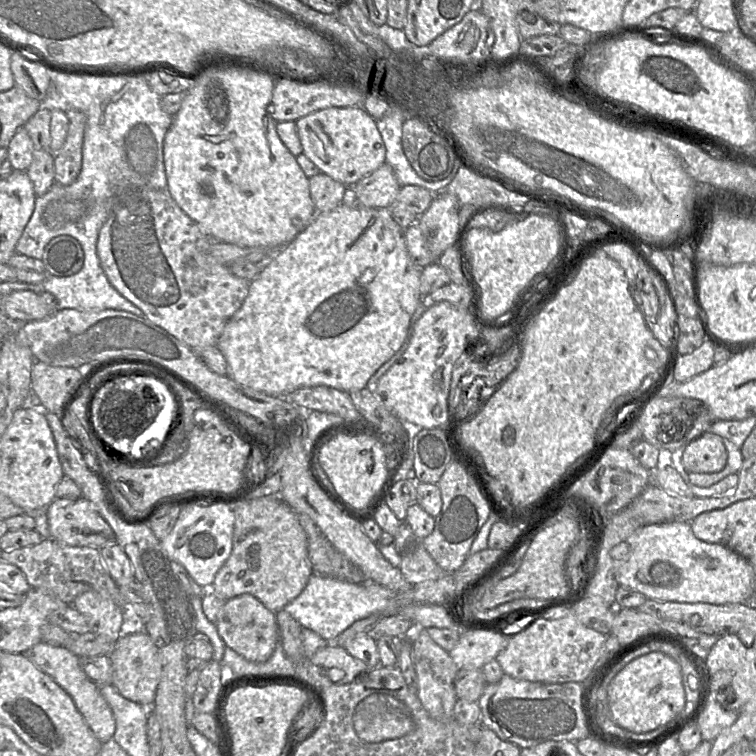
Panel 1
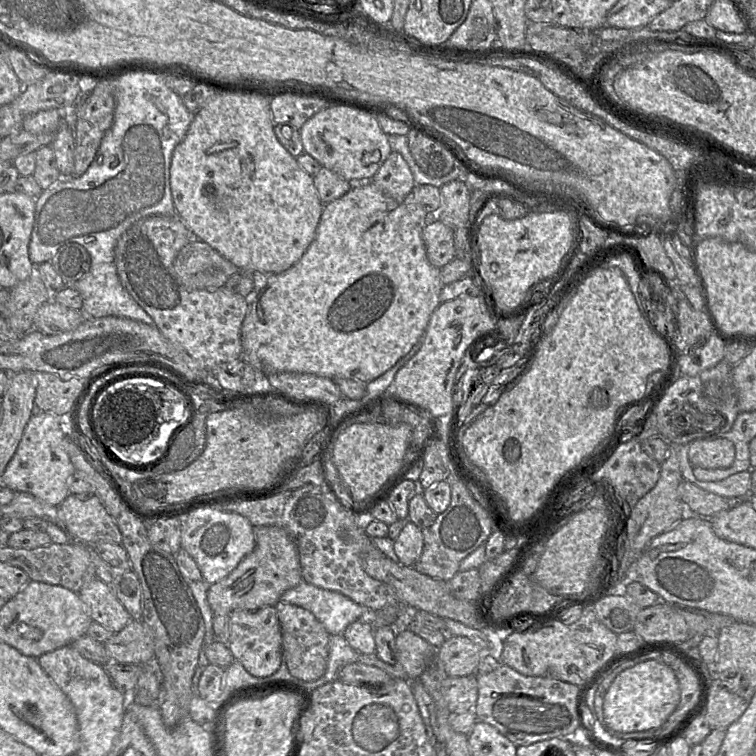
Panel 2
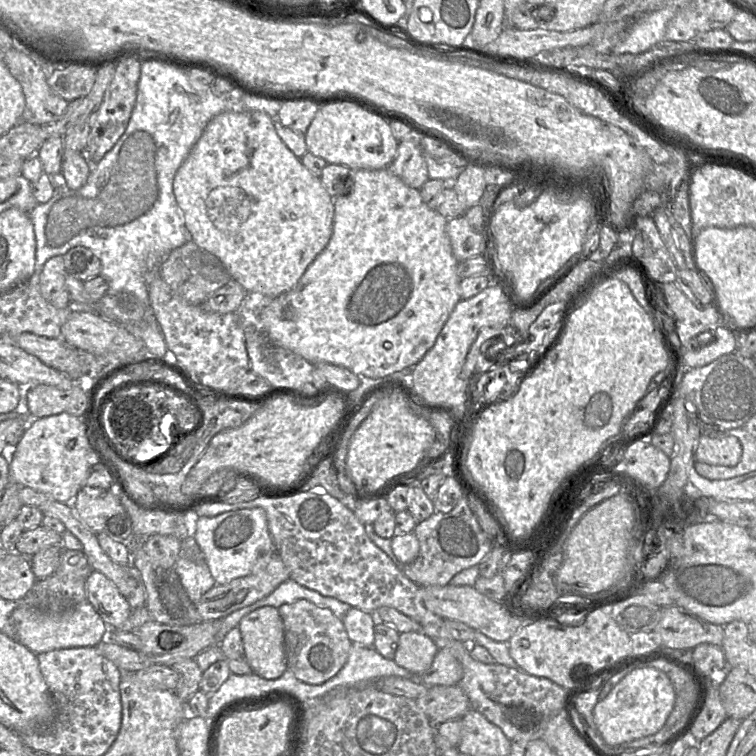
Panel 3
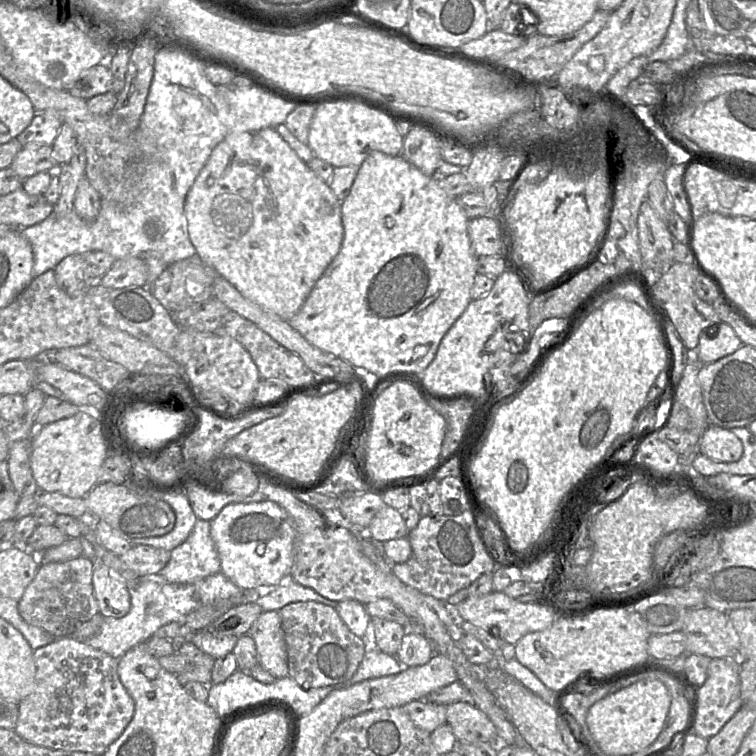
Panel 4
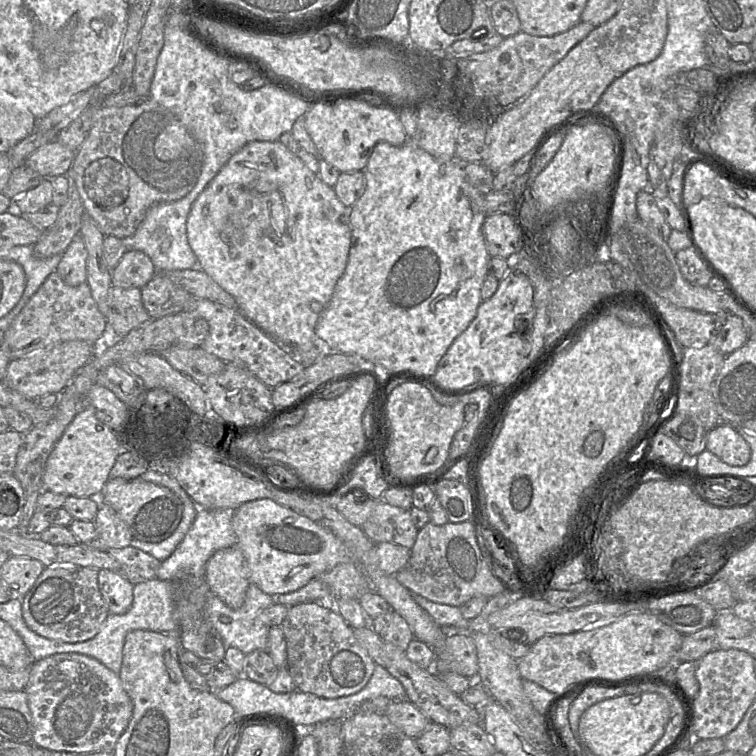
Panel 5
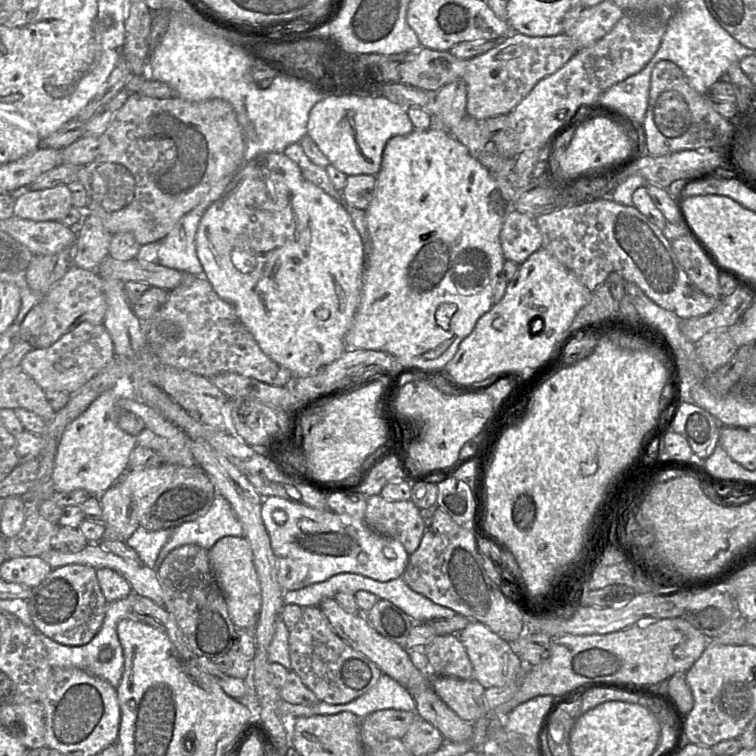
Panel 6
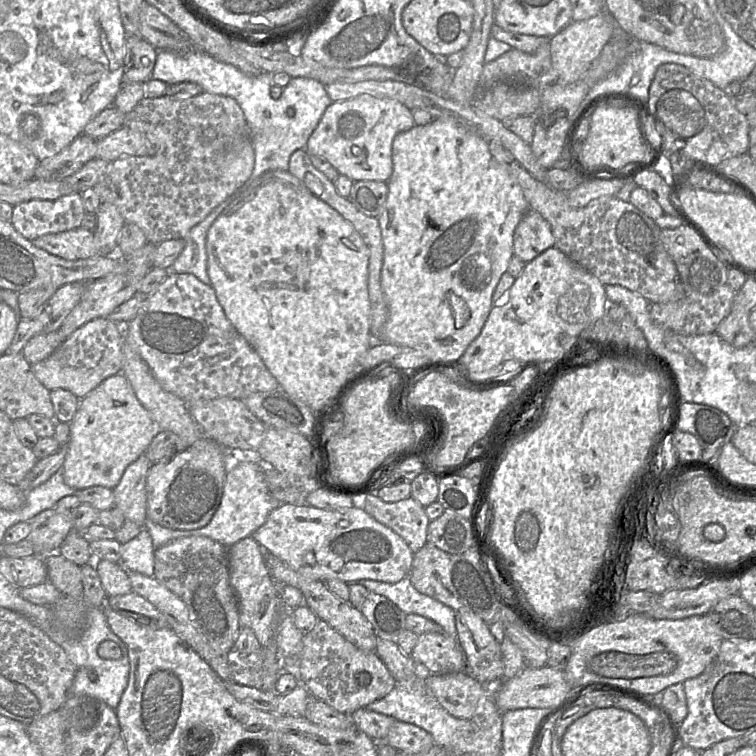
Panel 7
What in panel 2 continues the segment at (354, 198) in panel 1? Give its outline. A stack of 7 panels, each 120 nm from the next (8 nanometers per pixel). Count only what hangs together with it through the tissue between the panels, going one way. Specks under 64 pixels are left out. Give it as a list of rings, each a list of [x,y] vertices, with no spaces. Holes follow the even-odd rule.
[[[398,152],[389,155],[370,181],[398,202],[403,202],[416,186],[408,163]]]

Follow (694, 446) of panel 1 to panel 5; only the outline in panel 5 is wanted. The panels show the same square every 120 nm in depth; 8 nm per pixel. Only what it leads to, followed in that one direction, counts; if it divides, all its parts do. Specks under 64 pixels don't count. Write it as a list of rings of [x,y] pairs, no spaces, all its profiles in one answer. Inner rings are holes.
[[[720,424],[707,431],[706,449],[731,466],[744,466],[751,458],[749,444],[729,424]]]

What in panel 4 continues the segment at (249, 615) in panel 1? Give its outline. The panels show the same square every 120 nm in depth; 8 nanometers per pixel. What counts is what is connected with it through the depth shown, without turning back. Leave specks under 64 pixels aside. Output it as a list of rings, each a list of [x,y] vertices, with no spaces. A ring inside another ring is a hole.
[[[264,611],[249,633],[255,641],[259,665],[276,679],[288,676],[288,655],[278,611]]]

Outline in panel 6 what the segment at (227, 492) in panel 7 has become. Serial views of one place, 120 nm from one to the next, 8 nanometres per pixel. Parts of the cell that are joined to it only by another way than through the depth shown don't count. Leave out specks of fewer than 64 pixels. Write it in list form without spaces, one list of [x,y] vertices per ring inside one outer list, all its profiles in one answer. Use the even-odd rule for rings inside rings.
[[[217,494],[206,514],[172,529],[153,569],[157,571],[167,555],[176,548],[194,544],[209,551],[217,541],[227,536],[243,537],[243,528],[230,503]]]

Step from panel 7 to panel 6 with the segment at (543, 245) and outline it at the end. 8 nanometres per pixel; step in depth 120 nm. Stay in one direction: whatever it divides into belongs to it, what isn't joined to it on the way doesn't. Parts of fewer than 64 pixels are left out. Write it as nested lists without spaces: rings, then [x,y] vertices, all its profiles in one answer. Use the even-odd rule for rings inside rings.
[[[516,210],[506,216],[500,231],[505,259],[522,264],[533,252],[542,248],[542,235],[535,218]]]

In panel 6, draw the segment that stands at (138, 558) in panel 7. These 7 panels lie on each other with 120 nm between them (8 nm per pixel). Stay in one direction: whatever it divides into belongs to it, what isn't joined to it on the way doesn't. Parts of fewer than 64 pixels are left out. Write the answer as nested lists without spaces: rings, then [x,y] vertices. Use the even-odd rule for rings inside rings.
[[[140,526],[125,543],[137,552],[142,565],[153,569],[159,552],[171,536],[171,531],[172,529],[148,531]]]

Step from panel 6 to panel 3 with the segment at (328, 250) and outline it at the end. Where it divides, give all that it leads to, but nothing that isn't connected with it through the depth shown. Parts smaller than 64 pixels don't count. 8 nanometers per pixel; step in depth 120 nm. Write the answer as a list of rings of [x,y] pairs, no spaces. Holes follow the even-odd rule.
[[[223,112],[214,116],[204,128],[201,137],[193,146],[189,155],[177,170],[173,191],[181,209],[188,231],[188,240],[215,255],[226,267],[232,280],[238,282],[249,294],[260,294],[265,298],[274,298],[292,289],[308,266],[328,244],[334,219],[334,198],[330,196],[319,177],[307,169],[278,136],[274,120],[265,112]]]

